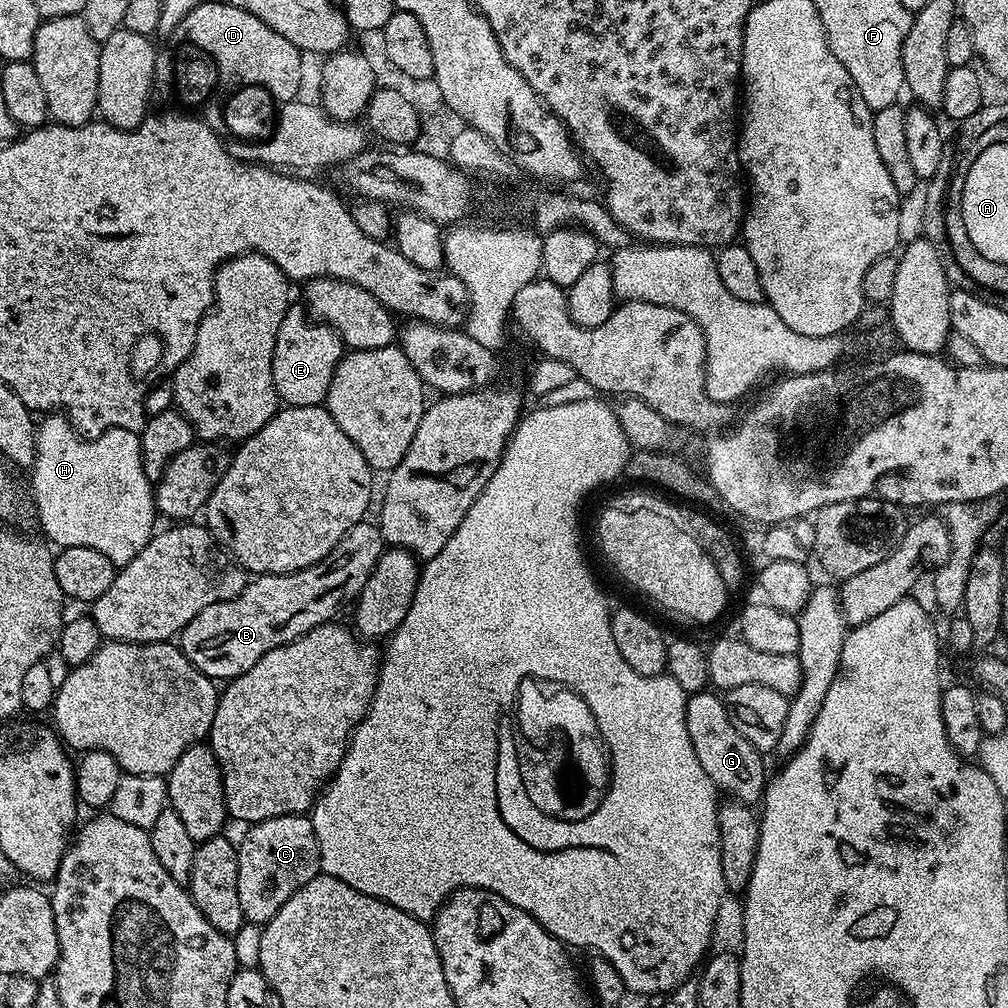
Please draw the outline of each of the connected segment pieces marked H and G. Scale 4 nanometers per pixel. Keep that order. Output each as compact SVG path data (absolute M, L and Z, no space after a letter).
M45 415L36 430L36 460L32 463L30 475L32 500L36 503L40 528L53 545L56 543L57 549L90 546L90 550L106 554L112 564L123 566L130 563L152 539L158 521L156 497L153 481L146 478L146 470L142 466L142 450L137 433L115 428L98 438L85 440L72 429L67 416Z
M705 690L689 695L686 732L690 734L690 746L694 746L698 762L702 762L702 770L706 770L710 782L714 782L716 789L725 797L749 806L755 805L755 800L757 803L763 797L766 787L765 757L753 744L746 742L742 734L738 734L734 722L730 722L723 699L715 691Z

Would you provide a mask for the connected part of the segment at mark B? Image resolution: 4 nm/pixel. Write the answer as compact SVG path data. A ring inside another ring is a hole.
M361 522L355 524L349 532L314 566L306 566L297 572L286 574L270 574L269 576L256 576L249 579L248 585L233 600L226 602L214 602L202 610L187 626L180 631L178 647L184 651L186 658L202 674L206 674L217 682L227 682L246 674L262 654L270 654L278 646L286 646L294 642L302 634L314 630L319 624L329 623L332 616L344 603L355 601L360 595L362 586L366 586L366 578L374 570L378 558L386 551L384 535L375 523Z

